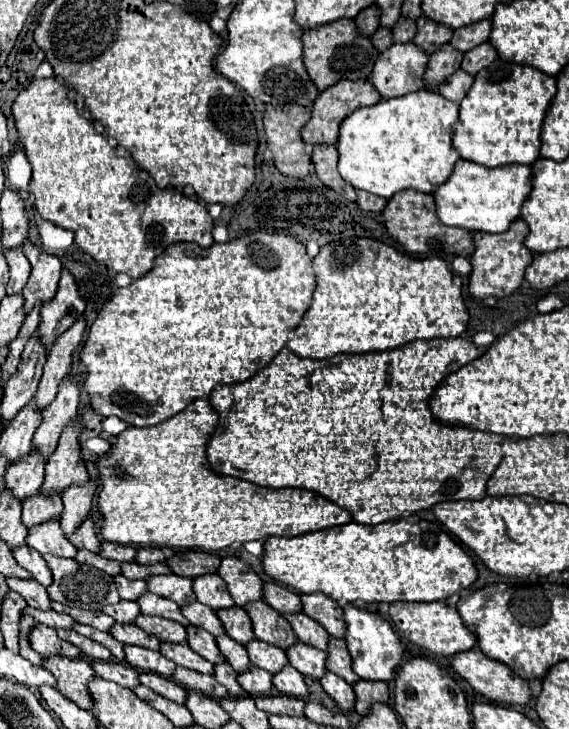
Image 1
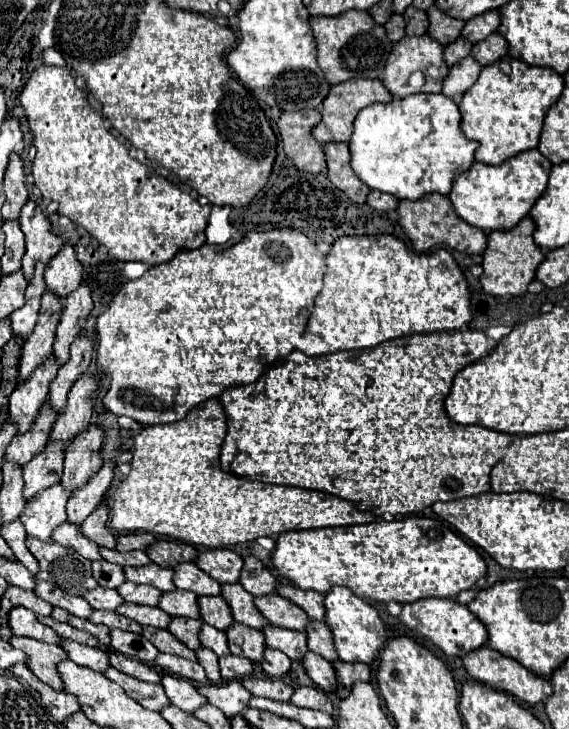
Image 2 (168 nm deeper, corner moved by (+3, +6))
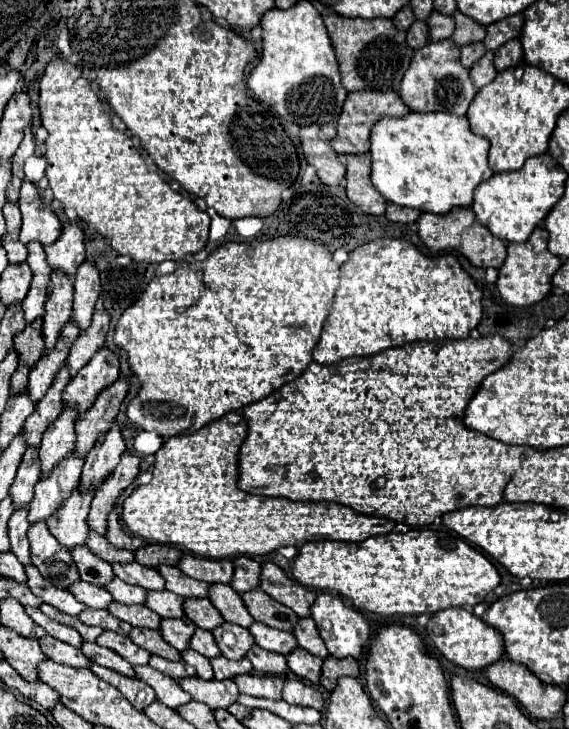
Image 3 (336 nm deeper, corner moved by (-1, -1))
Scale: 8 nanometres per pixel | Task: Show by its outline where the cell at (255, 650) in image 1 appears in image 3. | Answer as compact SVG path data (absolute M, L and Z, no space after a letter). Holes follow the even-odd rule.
M222 623L212 633L216 637L216 643L218 643L222 655L226 655L232 661L244 659L248 649L256 643L252 639L252 633L248 633L248 629L238 627L234 623Z

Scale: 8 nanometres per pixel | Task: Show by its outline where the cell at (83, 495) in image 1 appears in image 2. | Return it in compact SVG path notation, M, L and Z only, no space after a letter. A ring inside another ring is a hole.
M90 424L84 434L72 438L64 458L64 476L62 484L66 490L80 488L96 470L102 466L102 452L104 448L104 430L96 424Z

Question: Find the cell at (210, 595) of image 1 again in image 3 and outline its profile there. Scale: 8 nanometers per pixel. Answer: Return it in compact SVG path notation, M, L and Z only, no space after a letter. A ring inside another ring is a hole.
M162 565L162 567L158 567L158 571L166 579L168 591L182 595L182 597L208 597L210 585L206 581L192 579L192 577L184 575L178 567L170 567L170 565Z

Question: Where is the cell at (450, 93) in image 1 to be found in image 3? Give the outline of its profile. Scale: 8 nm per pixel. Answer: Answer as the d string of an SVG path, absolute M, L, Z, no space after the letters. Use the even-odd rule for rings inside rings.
M488 51L480 61L476 61L476 65L472 65L472 69L470 69L470 79L472 79L472 83L476 85L476 89L488 85L488 83L496 77L496 69L494 69L494 65L492 65L492 57L494 57L492 51Z

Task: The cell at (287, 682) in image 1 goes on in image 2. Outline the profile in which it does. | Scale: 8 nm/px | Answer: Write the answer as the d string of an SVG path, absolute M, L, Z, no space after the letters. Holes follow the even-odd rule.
M266 648L260 666L268 678L282 678L290 670L290 658L274 648Z

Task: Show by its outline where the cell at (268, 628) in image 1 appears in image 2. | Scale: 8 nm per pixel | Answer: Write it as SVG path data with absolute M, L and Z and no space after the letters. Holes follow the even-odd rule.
M222 584L222 596L228 602L232 610L232 618L236 622L258 630L262 630L262 626L268 624L268 620L256 610L252 594L246 592L240 584Z

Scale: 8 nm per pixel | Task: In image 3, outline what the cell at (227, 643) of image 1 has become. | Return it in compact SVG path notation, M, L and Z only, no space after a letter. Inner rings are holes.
M196 629L196 633L190 639L190 649L202 653L208 659L222 655L220 649L218 649L218 645L216 645L216 641L214 641L214 637L212 637L212 633L204 631L204 629Z

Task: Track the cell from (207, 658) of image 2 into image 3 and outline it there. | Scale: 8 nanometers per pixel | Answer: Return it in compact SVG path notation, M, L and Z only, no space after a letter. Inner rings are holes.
M186 649L186 651L182 651L182 659L196 669L200 679L206 679L206 681L214 679L214 673L212 673L212 667L210 667L210 659L206 659L204 655L200 655L200 653L192 651L192 649Z

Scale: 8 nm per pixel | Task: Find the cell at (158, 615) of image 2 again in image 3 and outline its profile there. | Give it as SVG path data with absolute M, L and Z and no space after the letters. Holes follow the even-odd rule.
M114 603L108 607L108 611L118 617L120 621L130 623L132 627L146 627L146 629L158 629L160 627L160 617L152 613L146 605L120 605Z

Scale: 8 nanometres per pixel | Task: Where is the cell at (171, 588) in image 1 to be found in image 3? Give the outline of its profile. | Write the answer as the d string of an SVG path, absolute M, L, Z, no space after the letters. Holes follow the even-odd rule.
M128 563L128 565L112 565L114 567L114 573L118 579L126 581L126 583L132 583L132 585L138 585L138 587L144 587L146 591L152 591L152 589L164 589L164 577L156 571L156 569L150 569L150 567L144 567L140 563Z

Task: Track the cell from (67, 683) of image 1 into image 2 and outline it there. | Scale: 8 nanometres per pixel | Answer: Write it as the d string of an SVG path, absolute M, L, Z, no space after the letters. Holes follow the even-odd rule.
M12 636L10 644L26 654L28 658L26 666L34 672L36 678L40 678L42 682L46 682L56 690L62 690L60 674L56 674L56 662L62 662L68 656L64 654L64 650L60 650L58 644L46 644L26 636Z

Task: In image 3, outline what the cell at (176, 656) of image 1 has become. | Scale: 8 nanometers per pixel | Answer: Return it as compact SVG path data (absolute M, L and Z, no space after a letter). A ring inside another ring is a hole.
M134 627L134 629L130 631L130 639L132 639L136 645L140 645L142 649L146 649L146 651L150 651L150 653L154 653L154 655L160 655L160 657L170 659L170 661L182 661L180 651L176 651L172 645L168 645L158 631Z

